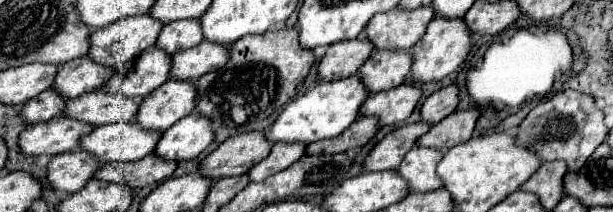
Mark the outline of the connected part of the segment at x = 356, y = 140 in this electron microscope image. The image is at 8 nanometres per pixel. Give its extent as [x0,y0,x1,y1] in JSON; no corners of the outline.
[322,118,380,154]

